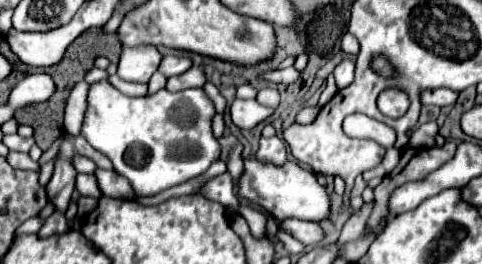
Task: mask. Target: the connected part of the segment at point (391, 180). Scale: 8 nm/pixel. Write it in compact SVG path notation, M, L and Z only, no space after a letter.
M446 142L442 148L408 148L402 152L398 166L384 176L384 180L374 188L376 208L374 214L368 218L366 230L372 230L372 234L380 234L384 230L384 218L386 222L392 218L388 212L390 194L400 188L406 182L418 182L424 180L428 174L444 166L448 160L452 160L456 154L456 142Z

